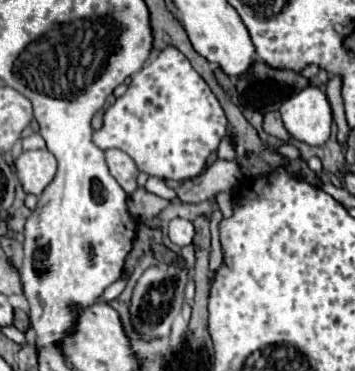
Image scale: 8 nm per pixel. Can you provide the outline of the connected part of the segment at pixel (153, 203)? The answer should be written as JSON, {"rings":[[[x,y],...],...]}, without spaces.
{"rings":[[[137,188],[133,194],[129,194],[129,202],[127,208],[131,212],[131,216],[139,218],[139,220],[151,220],[155,218],[169,202],[165,198],[159,198],[151,192],[147,192],[145,188]]]}

